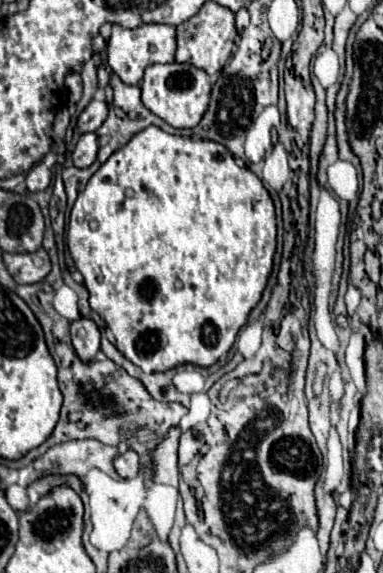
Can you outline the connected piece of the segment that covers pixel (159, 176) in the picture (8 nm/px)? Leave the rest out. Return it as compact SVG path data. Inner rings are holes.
M151 126L135 134L119 150L115 150L109 156L109 160L101 164L101 168L91 176L85 190L79 192L75 206L70 212L67 246L77 270L85 278L91 308L105 320L107 328L113 332L117 350L123 356L127 356L127 360L131 360L135 366L139 366L143 372L151 374L151 372L167 372L181 364L195 364L207 368L229 352L239 328L247 322L249 312L259 304L261 294L267 286L267 278L273 268L273 256L277 246L275 236L277 236L277 216L267 188L251 170L237 166L235 158L231 156L231 152L227 152L227 148L211 140L197 142L191 138L173 136L157 126Z

